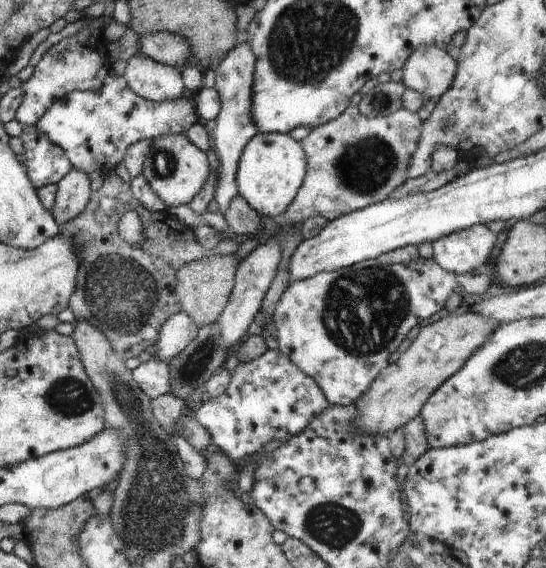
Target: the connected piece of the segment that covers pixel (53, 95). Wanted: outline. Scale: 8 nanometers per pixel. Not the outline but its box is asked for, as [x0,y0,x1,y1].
[16,16,115,126]

